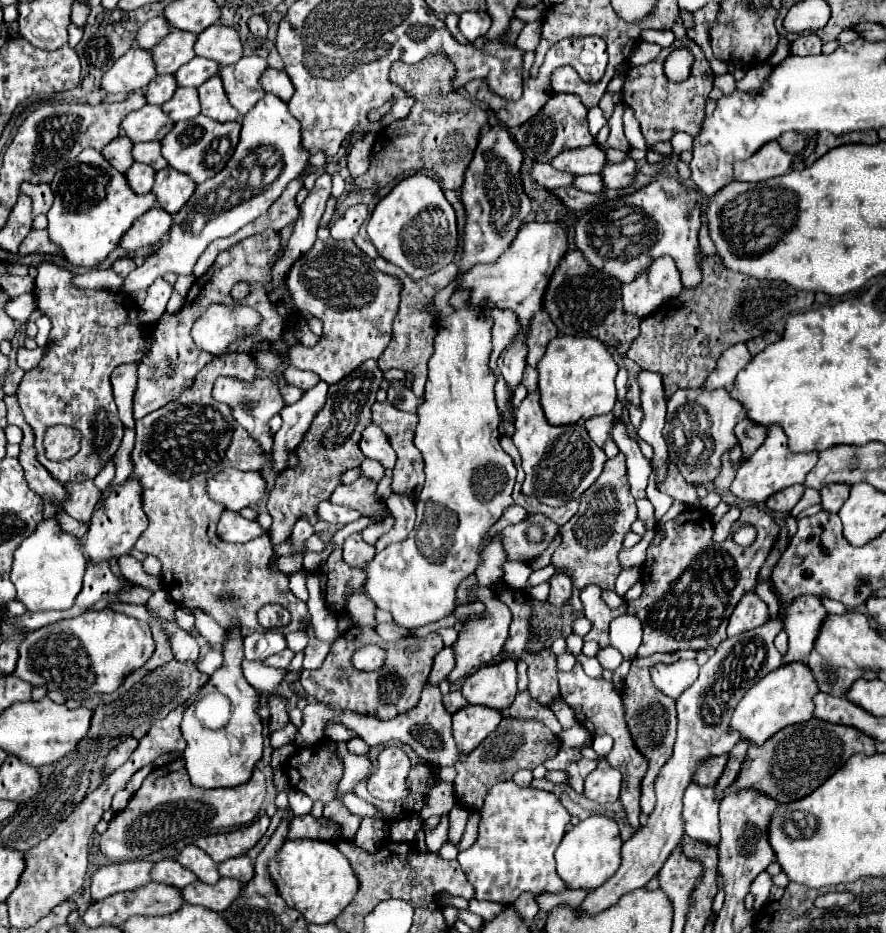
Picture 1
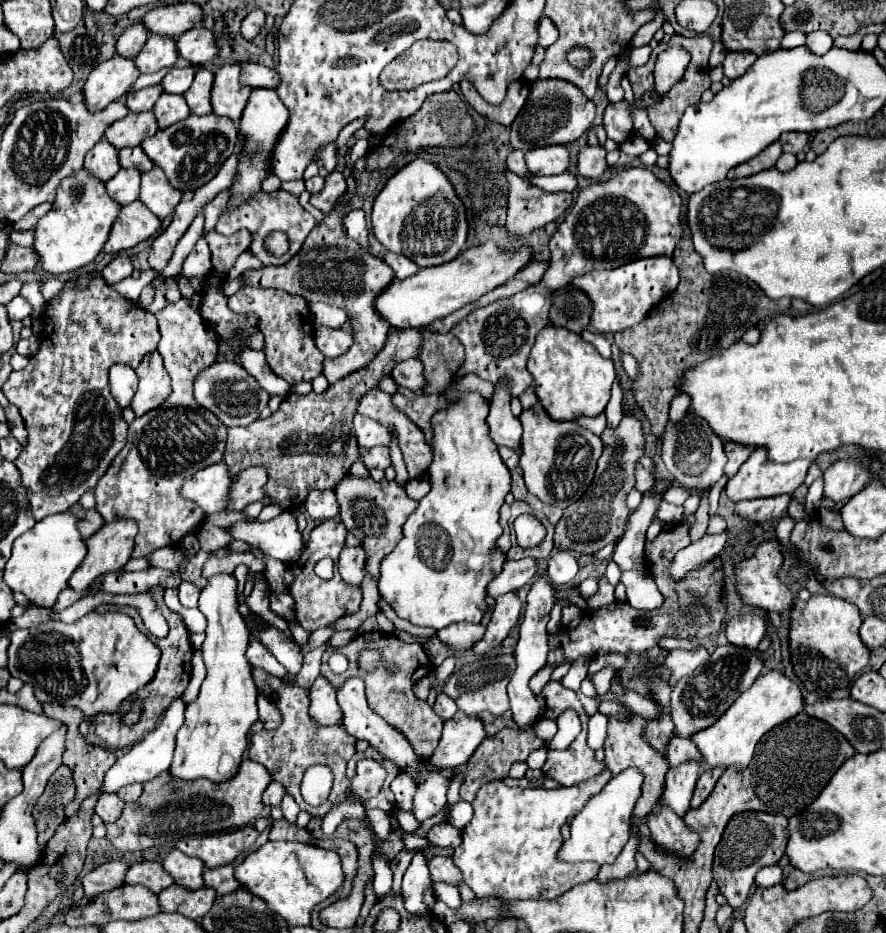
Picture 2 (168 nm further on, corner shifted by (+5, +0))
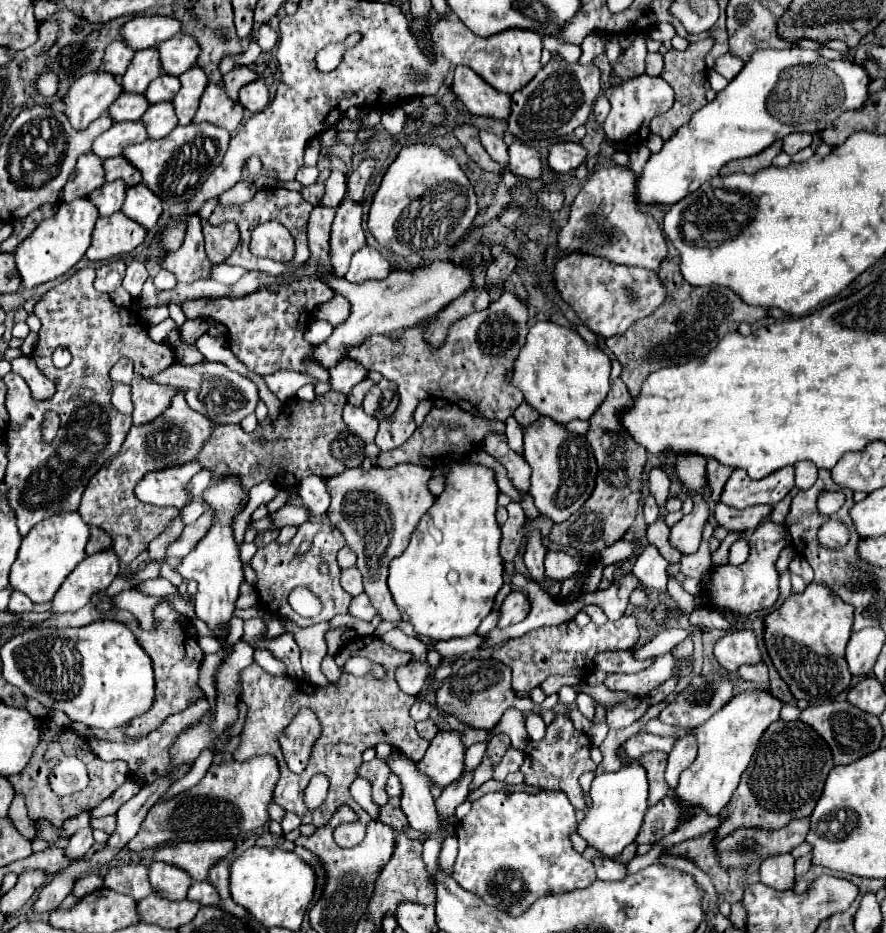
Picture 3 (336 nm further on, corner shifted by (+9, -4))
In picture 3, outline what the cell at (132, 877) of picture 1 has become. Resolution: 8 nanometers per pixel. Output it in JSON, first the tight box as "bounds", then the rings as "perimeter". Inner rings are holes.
{"bounds":[71,874,103,898],"perimeter":[[[87,874],[87,876],[79,878],[79,880],[73,884],[71,894],[73,894],[75,898],[83,898],[83,896],[95,892],[95,890],[101,888],[101,886],[103,886],[103,876],[99,876],[99,874]]]}

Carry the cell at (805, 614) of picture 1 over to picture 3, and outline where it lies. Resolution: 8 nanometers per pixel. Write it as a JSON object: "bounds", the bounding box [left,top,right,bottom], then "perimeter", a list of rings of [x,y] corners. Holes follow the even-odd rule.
{"bounds":[703,520,791,616],"perimeter":[[[765,520],[751,534],[751,538],[749,538],[751,552],[743,564],[739,564],[739,566],[725,564],[725,566],[715,566],[711,570],[711,586],[703,590],[705,602],[719,614],[725,614],[725,610],[729,610],[729,612],[745,616],[745,614],[751,614],[761,608],[771,608],[779,598],[779,574],[775,570],[775,562],[777,562],[779,552],[787,544],[791,544],[789,532],[781,524]]]}

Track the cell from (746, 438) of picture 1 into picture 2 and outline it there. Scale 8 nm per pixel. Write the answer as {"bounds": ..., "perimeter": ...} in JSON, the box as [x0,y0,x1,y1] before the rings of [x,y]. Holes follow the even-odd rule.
{"bounds":[725,440,755,478],"perimeter":[[[725,440],[725,452],[727,452],[727,466],[725,466],[725,474],[731,478],[737,474],[737,470],[741,468],[741,464],[749,458],[749,454],[755,450],[755,446],[747,446],[747,444],[739,444],[739,442],[731,442]]]}

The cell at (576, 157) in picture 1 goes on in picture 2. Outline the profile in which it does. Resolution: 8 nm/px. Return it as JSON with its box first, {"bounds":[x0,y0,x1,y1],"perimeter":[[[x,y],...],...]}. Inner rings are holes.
{"bounds":[525,146,571,176],"perimeter":[[[545,146],[525,152],[527,168],[539,176],[563,174],[571,166],[571,158],[565,146]]]}

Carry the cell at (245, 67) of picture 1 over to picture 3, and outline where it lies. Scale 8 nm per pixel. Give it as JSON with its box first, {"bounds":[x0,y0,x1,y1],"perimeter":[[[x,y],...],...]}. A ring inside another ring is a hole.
{"bounds":[193,82,243,132],"perimeter":[[[209,82],[201,96],[201,104],[197,108],[193,122],[209,122],[215,124],[217,128],[235,132],[241,124],[241,118],[243,118],[243,106],[231,102],[221,84]]]}

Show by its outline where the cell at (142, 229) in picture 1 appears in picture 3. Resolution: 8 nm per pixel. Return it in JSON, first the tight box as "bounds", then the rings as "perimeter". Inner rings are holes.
{"bounds":[85,212,147,262],"perimeter":[[[115,212],[107,218],[97,218],[97,224],[93,228],[93,244],[89,246],[85,258],[95,262],[109,260],[123,252],[131,252],[143,242],[145,234],[147,230],[127,218],[123,212]]]}

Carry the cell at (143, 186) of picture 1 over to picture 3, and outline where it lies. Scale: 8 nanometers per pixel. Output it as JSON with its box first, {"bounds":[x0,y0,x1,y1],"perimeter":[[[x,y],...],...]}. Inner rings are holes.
{"bounds":[87,180,125,216],"perimeter":[[[123,180],[105,182],[101,188],[93,190],[87,198],[93,200],[93,206],[97,206],[99,216],[111,216],[121,210],[121,204],[125,200],[125,182]]]}

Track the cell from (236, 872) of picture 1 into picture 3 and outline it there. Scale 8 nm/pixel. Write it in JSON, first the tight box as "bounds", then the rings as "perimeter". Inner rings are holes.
{"bounds":[187,880,219,906],"perimeter":[[[207,880],[205,882],[193,882],[193,886],[189,888],[189,894],[187,894],[187,900],[199,902],[201,906],[217,906],[219,894]]]}

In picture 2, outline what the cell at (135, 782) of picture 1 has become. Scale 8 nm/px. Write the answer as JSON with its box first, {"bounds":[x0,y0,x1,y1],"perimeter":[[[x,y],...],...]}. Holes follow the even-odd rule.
{"bounds":[117,786,143,802],"perimeter":[[[125,786],[125,788],[121,788],[117,794],[119,794],[125,802],[133,802],[133,800],[137,800],[137,798],[141,796],[141,792],[143,792],[143,786]]]}

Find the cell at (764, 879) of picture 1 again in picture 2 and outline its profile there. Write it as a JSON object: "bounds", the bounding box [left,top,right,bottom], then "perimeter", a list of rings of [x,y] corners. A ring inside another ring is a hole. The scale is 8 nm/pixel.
{"bounds":[755,864,781,888],"perimeter":[[[775,864],[775,866],[767,866],[767,868],[761,868],[755,876],[755,888],[765,888],[765,886],[773,886],[773,884],[779,884],[781,882],[781,868]]]}

